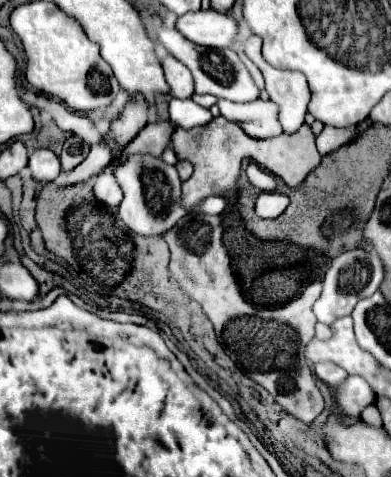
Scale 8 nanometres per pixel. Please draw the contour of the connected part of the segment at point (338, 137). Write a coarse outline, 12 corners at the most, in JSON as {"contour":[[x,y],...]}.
{"contour":[[324,127],[316,137],[320,155],[350,141],[354,129]]}

